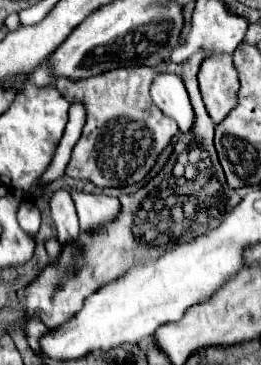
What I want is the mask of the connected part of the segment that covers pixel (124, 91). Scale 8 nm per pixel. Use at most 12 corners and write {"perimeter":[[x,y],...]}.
{"perimeter":[[159,68],[55,80],[87,122],[65,174],[143,182],[179,128],[151,100]]}

